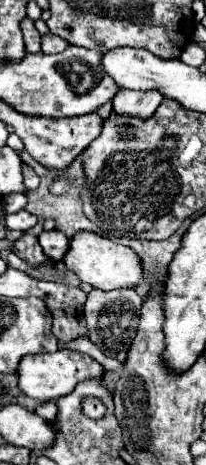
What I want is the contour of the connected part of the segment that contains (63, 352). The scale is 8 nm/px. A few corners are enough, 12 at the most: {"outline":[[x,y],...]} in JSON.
{"outline":[[58,349],[26,355],[18,387],[54,401],[104,375],[92,357]]}

